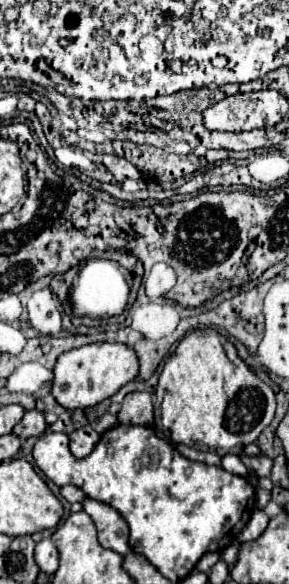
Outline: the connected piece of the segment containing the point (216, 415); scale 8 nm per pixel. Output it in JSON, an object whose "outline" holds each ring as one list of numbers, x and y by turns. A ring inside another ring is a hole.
{"outline":[[195,329,187,333,163,365,155,391,155,425,175,443,189,447,205,445,209,451,221,457,227,453,241,453,245,445,257,441,261,431,271,423,273,415,273,389,249,369,249,365,239,357,235,345,215,329]]}

